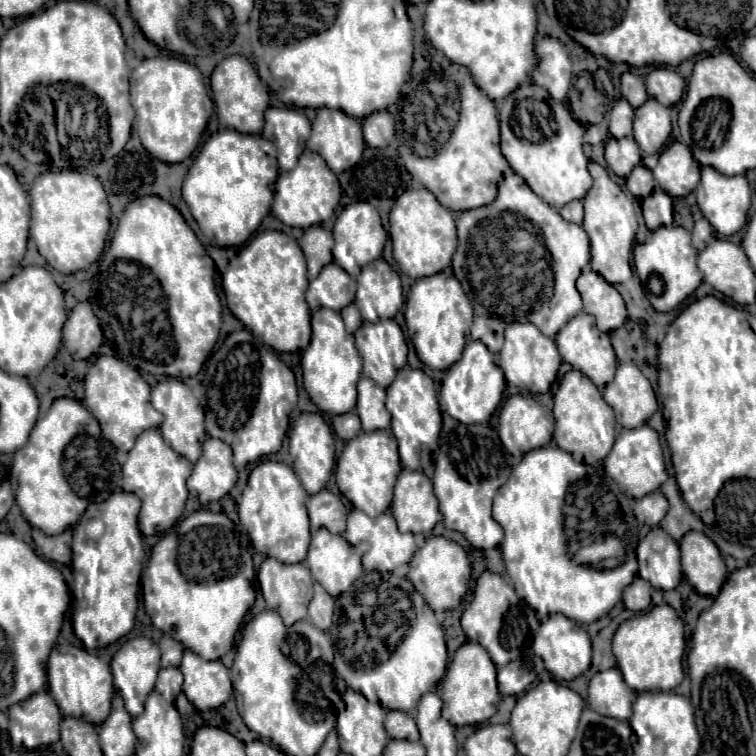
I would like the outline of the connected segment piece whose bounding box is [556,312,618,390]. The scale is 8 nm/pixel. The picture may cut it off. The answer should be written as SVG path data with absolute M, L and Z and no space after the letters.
M576 314L556 336L556 346L558 346L558 352L562 356L564 362L570 362L574 368L578 368L580 372L584 372L594 384L598 390L604 390L604 386L608 382L612 382L614 378L614 372L616 372L616 366L618 366L618 360L616 360L616 354L614 350L610 348L604 348L600 344L600 330L596 330L596 320L590 316L590 314Z

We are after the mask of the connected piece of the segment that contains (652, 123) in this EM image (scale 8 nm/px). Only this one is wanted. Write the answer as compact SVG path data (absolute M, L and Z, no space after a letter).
M648 98L644 106L636 108L634 138L644 154L660 152L670 132L670 108L660 106L660 102L656 102L654 98Z

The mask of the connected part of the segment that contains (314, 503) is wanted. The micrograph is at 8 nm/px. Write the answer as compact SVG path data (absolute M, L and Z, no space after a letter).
M322 490L320 494L310 496L306 508L312 528L328 528L332 534L342 534L346 530L348 510L336 494Z

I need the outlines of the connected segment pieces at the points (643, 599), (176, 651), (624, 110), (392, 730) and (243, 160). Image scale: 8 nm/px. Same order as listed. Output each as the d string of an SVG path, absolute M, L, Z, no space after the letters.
M640 576L634 578L634 582L624 590L624 606L632 612L642 612L650 606L650 594L652 594L652 586L648 586L648 582L644 582Z
M164 636L160 640L160 652L162 652L162 666L180 666L180 658L184 654L184 646L180 646L180 642Z
M620 98L612 112L610 112L610 134L614 138L626 138L626 136L632 136L632 114L634 114L634 108L630 106L628 100Z
M390 710L386 714L384 726L386 726L386 732L390 738L404 738L404 740L418 740L420 738L414 718L406 712Z
M222 130L202 146L186 174L182 198L204 236L212 238L212 244L226 248L240 246L256 232L262 218L270 212L274 198L270 184L278 176L276 155L276 148L269 140L236 130Z

